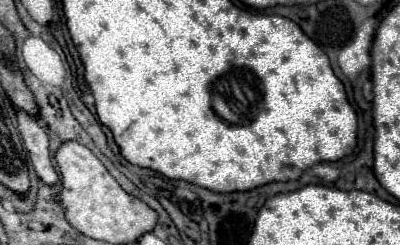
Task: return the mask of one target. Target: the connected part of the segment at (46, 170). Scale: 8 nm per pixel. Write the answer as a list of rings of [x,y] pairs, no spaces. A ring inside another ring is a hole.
[[[17,110],[17,130],[23,138],[23,144],[29,152],[29,158],[33,162],[33,168],[35,168],[37,176],[45,184],[55,184],[59,178],[57,178],[57,174],[53,170],[53,164],[51,164],[47,132],[39,126],[37,118],[29,116],[23,110]]]

